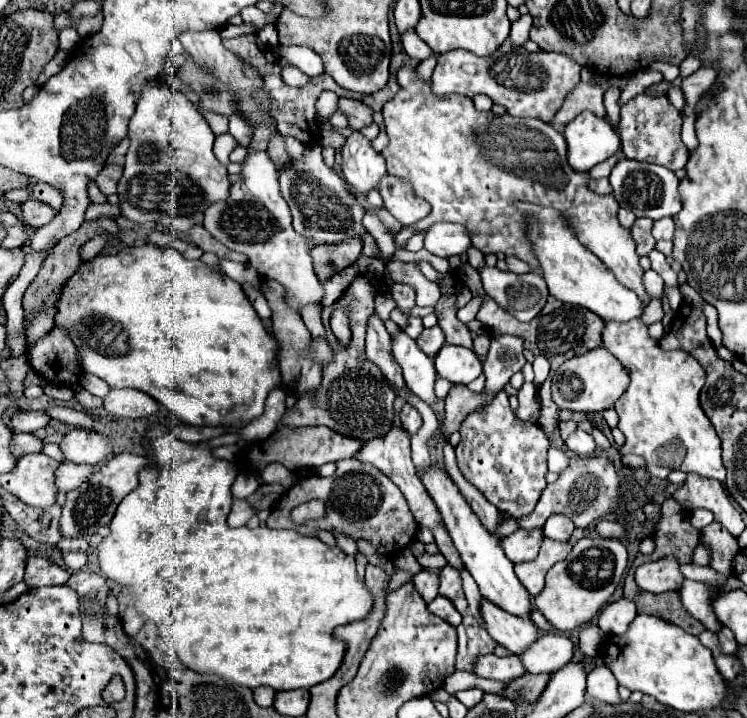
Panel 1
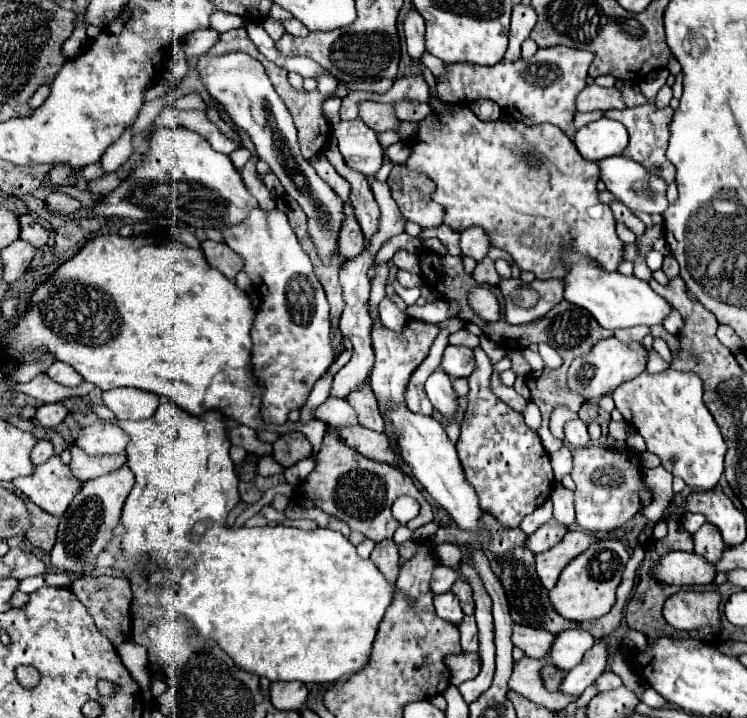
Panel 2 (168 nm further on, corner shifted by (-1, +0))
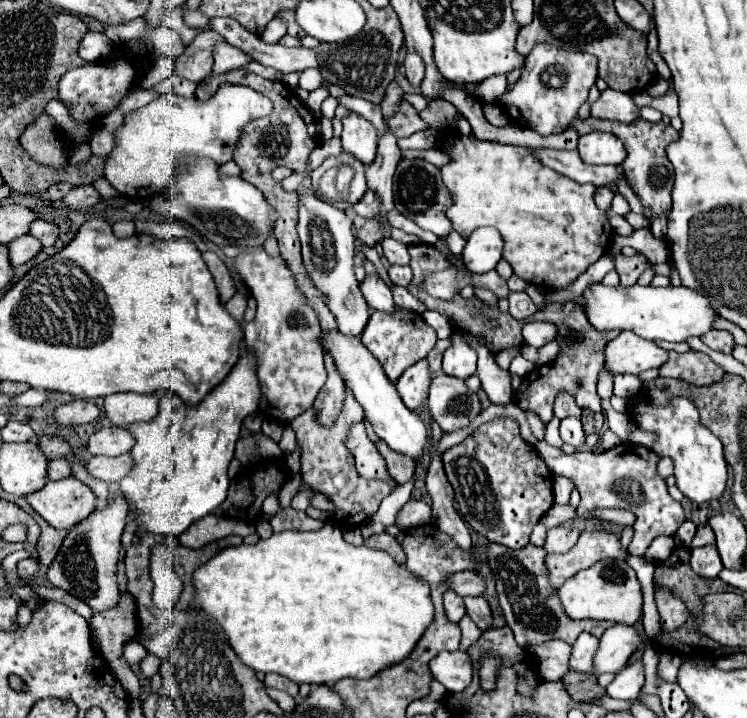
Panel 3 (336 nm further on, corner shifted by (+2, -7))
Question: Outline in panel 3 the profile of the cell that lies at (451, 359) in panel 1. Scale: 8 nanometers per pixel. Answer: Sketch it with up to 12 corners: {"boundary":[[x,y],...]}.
{"boundary":[[459,334],[443,354],[443,372],[461,380],[475,374],[477,354]]}

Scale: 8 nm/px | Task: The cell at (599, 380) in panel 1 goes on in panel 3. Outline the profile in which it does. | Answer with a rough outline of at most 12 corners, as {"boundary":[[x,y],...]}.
{"boundary":[[633,332],[605,346],[605,370],[641,374],[667,350]]}

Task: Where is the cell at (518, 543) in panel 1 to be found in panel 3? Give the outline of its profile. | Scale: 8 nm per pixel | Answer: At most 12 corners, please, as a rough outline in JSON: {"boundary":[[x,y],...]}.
{"boundary":[[571,526],[547,530],[547,554],[567,552],[579,538]]}

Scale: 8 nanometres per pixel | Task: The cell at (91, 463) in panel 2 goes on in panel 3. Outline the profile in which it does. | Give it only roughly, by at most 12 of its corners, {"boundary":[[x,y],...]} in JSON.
{"boundary":[[93,456],[85,470],[117,482],[131,470],[131,456]]}

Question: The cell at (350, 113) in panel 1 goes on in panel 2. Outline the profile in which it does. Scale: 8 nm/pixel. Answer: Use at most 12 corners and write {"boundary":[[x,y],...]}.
{"boundary":[[364,101],[360,119],[376,133],[398,131],[394,105]]}

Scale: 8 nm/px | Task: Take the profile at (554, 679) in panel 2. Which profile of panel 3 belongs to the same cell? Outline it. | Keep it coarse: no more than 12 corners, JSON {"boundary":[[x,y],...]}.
{"boundary":[[567,672],[561,678],[575,702],[591,702],[605,690],[593,674]]}

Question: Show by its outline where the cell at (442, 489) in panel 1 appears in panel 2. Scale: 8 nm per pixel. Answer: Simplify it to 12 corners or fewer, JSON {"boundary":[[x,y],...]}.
{"boundary":[[380,413],[400,455],[460,529],[482,531],[478,497],[436,419]]}

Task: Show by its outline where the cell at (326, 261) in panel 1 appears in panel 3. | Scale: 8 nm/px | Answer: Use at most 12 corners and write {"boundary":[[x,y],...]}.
{"boundary":[[353,218],[355,238],[363,246],[381,240],[379,220]]}

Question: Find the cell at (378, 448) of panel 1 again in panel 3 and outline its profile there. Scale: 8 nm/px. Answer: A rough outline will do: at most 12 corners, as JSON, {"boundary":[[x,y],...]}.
{"boundary":[[375,312],[361,342],[395,384],[437,334],[419,314]]}

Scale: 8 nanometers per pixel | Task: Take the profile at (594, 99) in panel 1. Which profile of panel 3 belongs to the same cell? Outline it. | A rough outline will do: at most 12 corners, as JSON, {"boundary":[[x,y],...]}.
{"boundary":[[607,88],[591,116],[619,122],[639,118],[629,94]]}

